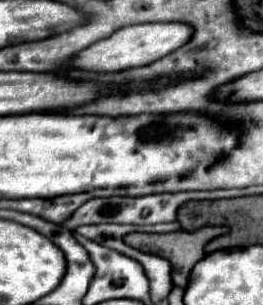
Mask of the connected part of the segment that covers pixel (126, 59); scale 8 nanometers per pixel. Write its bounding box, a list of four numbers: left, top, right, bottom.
[74,22,194,72]

